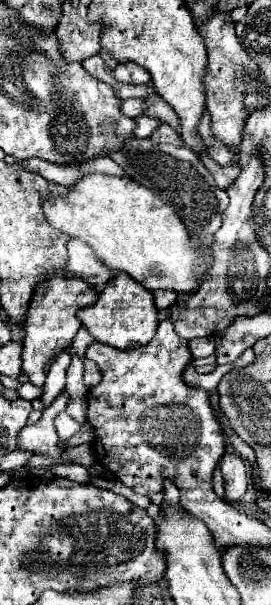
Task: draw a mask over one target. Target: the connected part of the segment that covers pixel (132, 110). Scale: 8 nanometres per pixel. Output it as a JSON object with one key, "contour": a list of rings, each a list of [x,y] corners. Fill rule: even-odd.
{"contour":[[[122,100],[120,110],[122,110],[124,116],[136,118],[136,116],[140,116],[142,110],[144,110],[144,100]]]}

